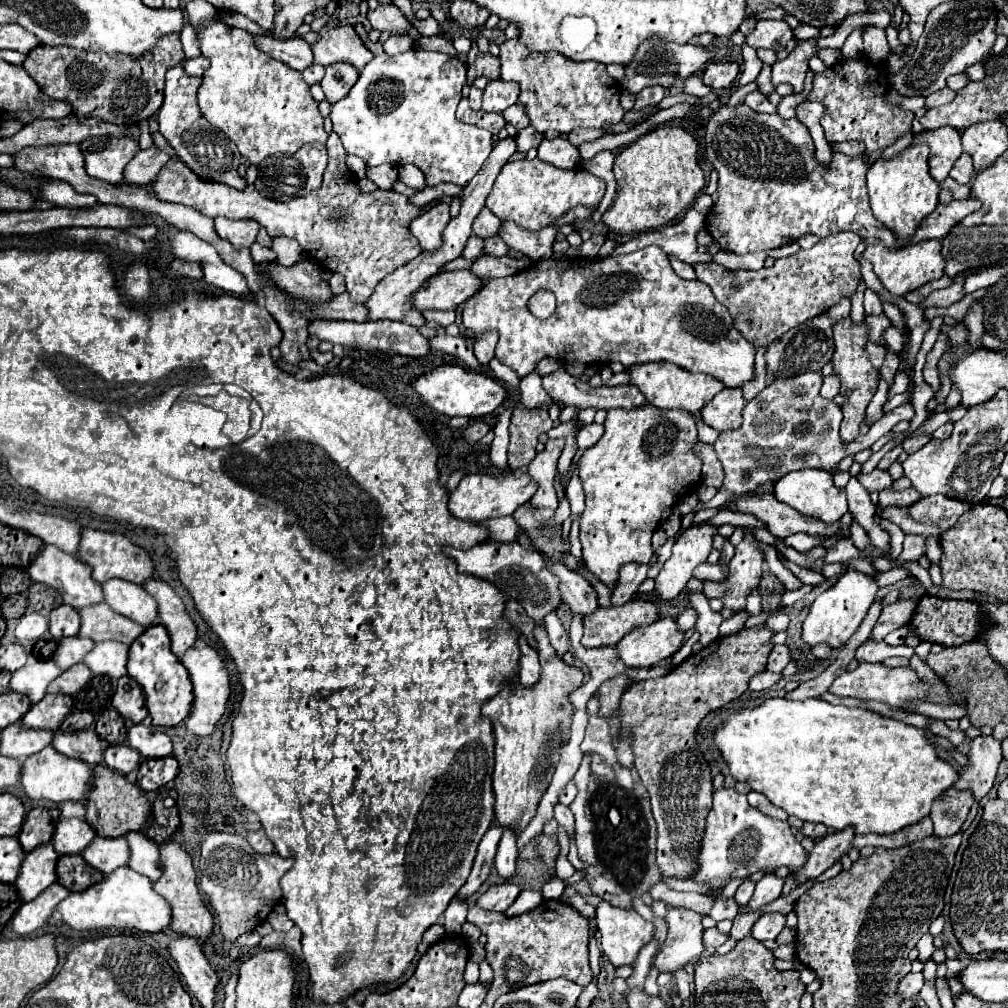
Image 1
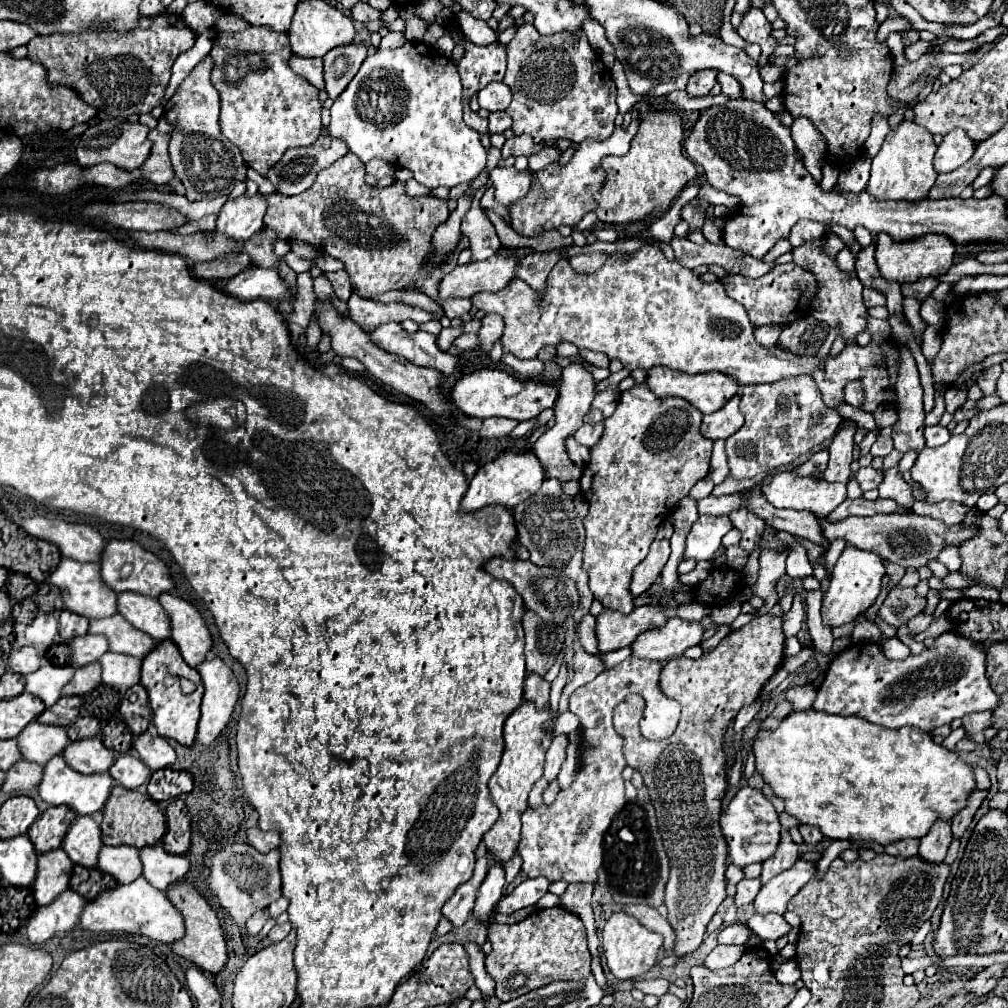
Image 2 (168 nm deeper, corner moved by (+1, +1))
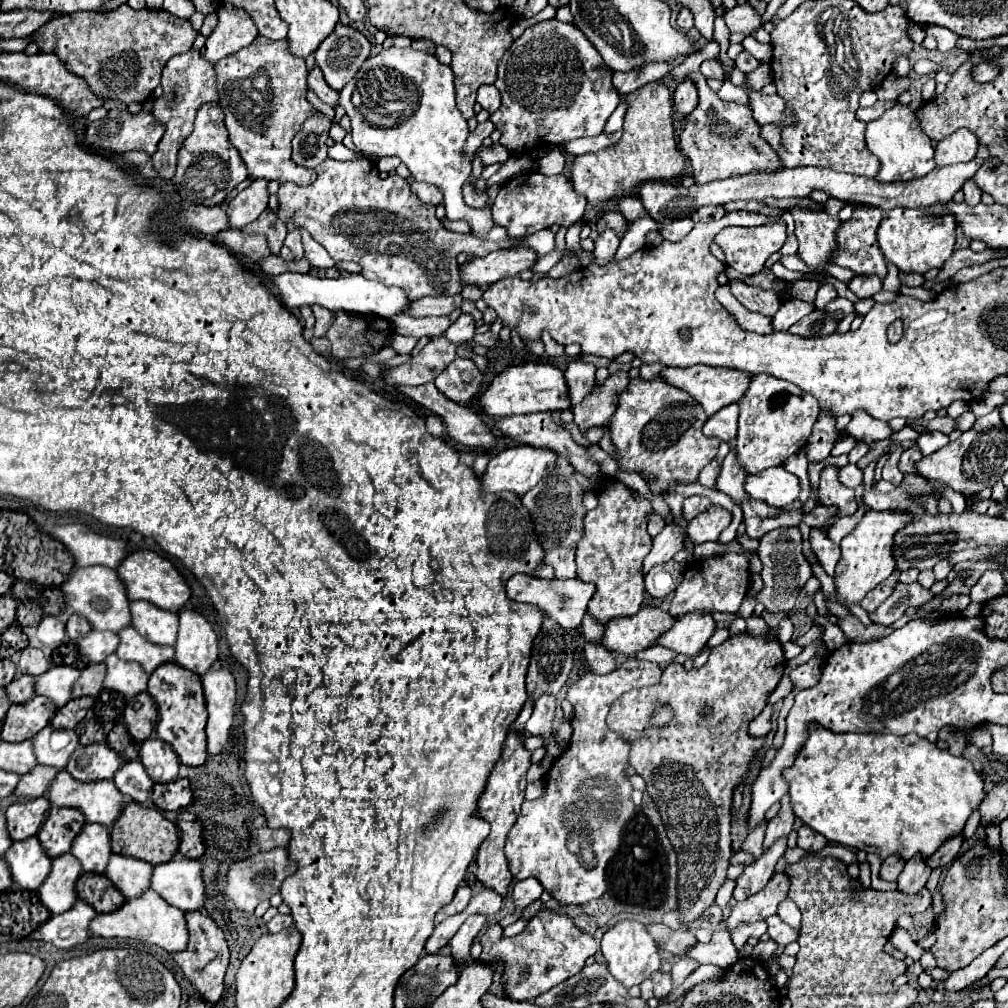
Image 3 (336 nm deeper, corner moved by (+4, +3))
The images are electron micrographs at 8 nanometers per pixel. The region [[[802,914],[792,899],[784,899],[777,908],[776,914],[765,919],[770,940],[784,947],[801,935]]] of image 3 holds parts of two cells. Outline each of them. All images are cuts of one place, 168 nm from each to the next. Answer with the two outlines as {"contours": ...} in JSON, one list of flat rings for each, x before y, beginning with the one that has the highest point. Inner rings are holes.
{"contours":[[[784,899,777,908,776,914,788,925,794,928,801,928,802,914,792,899]],[[777,914,768,917,768,919,765,919,765,922,770,940,777,943,780,947,784,947,800,938,801,928,794,928,788,925]]]}

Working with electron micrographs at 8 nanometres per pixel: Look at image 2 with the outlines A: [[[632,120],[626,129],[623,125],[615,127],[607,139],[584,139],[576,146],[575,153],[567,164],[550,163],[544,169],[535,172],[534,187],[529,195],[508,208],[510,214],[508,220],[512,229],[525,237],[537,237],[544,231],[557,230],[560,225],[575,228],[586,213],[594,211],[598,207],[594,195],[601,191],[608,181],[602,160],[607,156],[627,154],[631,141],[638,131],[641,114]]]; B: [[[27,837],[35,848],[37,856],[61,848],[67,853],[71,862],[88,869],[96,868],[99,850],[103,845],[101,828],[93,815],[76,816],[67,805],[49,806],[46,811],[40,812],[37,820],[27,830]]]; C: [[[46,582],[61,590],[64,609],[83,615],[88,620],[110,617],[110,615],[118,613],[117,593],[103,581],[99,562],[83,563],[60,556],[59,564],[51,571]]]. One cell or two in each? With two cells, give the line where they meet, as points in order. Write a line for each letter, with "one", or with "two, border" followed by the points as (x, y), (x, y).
A: one
B: two, border (75, 815), (60, 840), (60, 847)
C: one

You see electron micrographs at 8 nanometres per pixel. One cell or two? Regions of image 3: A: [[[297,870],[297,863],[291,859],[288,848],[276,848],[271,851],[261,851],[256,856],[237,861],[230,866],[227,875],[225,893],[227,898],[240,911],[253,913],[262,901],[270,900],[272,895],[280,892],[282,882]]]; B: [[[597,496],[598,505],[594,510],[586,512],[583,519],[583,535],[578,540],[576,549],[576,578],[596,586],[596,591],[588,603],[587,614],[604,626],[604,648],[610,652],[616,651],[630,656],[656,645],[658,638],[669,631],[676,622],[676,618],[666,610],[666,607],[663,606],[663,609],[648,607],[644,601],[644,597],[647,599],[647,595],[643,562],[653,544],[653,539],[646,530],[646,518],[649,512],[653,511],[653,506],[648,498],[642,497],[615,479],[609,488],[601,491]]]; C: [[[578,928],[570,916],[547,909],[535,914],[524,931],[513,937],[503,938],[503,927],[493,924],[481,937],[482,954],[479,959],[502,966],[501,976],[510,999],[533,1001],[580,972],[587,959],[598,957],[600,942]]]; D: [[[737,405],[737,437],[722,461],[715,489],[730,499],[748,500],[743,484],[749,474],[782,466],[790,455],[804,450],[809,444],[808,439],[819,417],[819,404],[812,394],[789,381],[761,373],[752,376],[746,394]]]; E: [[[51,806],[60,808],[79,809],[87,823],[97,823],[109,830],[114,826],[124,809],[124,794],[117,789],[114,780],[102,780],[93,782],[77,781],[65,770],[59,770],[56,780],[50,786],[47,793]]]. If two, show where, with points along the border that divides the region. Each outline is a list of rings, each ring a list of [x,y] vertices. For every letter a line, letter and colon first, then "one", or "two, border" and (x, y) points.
A: one
B: two, border (645, 604), (630, 616), (612, 618), (605, 626)
C: one
D: two, border (732, 447), (736, 451), (736, 459), (748, 474)
E: one

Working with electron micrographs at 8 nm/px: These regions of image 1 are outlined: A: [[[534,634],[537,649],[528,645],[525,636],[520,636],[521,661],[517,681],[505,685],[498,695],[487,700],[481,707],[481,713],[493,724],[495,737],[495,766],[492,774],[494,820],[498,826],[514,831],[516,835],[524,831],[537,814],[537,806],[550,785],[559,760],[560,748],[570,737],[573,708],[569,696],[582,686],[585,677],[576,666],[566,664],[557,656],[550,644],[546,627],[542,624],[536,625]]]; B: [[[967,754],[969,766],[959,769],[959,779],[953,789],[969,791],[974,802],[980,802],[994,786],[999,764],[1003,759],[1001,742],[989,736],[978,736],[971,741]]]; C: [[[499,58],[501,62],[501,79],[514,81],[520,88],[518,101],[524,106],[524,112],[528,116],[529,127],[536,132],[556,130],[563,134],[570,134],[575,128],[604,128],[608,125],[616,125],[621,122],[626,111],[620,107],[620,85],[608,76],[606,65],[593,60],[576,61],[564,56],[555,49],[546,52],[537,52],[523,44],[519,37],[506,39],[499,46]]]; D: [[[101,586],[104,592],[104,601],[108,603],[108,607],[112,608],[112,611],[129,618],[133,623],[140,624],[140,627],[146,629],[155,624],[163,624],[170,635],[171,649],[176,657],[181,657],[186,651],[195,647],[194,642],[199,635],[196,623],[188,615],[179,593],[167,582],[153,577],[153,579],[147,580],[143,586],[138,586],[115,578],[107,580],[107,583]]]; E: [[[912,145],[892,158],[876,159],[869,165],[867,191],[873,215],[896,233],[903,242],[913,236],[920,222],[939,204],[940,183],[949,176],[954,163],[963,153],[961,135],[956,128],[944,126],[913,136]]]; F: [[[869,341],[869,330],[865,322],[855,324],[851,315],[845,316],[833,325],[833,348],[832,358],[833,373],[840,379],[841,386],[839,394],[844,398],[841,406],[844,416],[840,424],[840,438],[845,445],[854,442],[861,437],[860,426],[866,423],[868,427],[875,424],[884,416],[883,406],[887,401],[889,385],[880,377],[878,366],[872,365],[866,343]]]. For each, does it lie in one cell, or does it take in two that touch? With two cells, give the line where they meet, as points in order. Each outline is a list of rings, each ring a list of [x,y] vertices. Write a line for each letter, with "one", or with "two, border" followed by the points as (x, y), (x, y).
A: two, border (537, 649), (540, 662), (540, 674), (537, 681), (531, 686), (524, 686), (516, 682)
B: one
C: one
D: two, border (143, 586), (157, 603), (159, 622)
E: two, border (912, 144), (924, 143), (929, 148), (928, 170), (939, 183)
F: two, border (881, 378), (869, 403), (865, 407), (865, 416), (863, 418), (865, 422)

